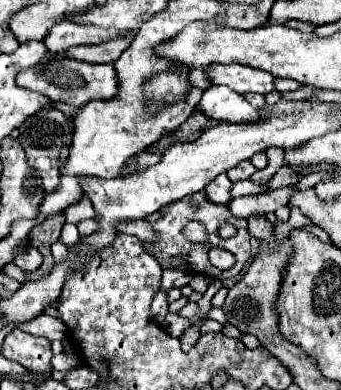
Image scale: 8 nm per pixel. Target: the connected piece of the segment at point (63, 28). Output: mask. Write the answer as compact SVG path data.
M58 21L48 29L48 35L44 37L44 45L50 53L62 53L70 47L80 47L80 45L98 45L104 43L106 39L124 35L124 31L116 29L102 29L102 27L92 27L92 25L78 25L70 21Z

